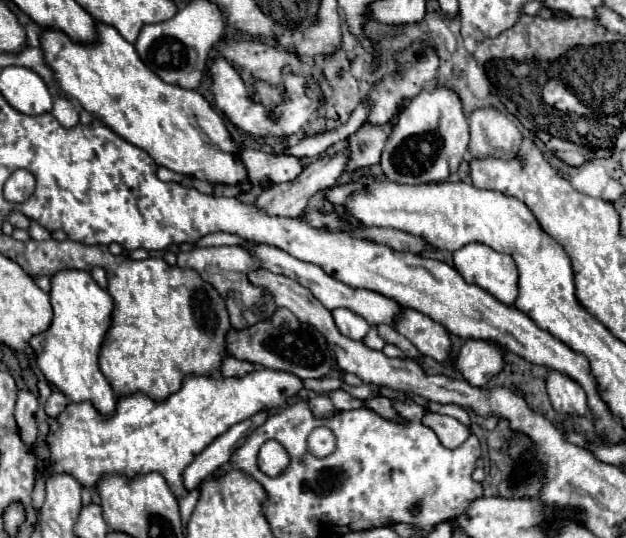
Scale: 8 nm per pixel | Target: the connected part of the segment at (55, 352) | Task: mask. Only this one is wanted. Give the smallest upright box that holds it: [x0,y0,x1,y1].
[29,270,115,414]

